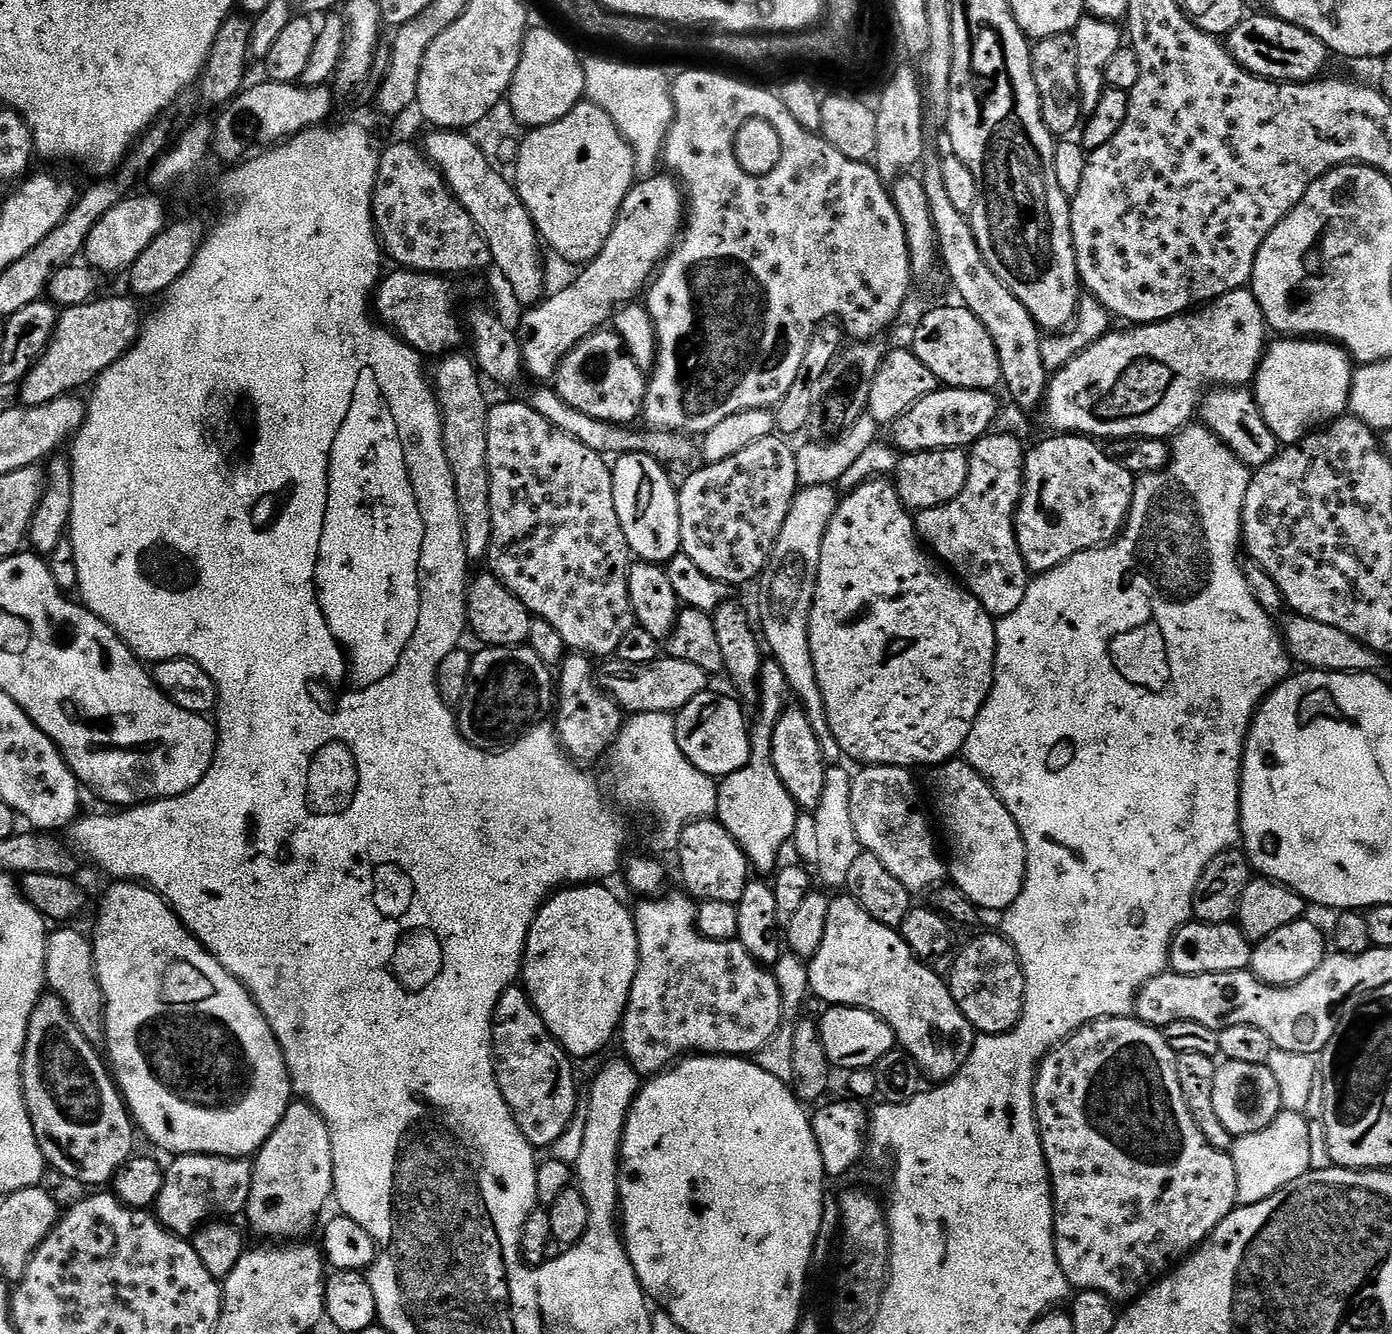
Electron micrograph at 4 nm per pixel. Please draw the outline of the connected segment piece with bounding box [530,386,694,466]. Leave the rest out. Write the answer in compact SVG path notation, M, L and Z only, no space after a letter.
M536 386L532 392L532 397L530 397L530 403L534 410L538 410L538 414L542 414L542 418L554 422L554 426L558 426L566 434L570 434L570 438L578 438L578 442L582 442L582 446L590 446L590 450L601 454L641 452L654 457L665 466L672 466L675 460L690 459L692 452L694 456L693 437L691 435L683 432L664 432L660 428L639 432L636 426L621 426L610 420L599 420L596 416L587 416L582 414L582 410L576 410L574 406L567 404L552 386Z

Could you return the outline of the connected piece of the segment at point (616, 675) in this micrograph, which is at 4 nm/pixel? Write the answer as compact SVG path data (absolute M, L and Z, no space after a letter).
M665 655L649 664L638 662L622 662L618 658L607 661L605 668L599 669L600 685L620 703L625 713L666 712L675 714L682 711L698 694L709 691L710 674L702 670L702 666L694 666L691 662L675 660Z

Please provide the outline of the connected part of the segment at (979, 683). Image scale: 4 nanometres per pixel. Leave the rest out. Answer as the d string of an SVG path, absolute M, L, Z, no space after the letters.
M884 478L868 480L839 501L822 539L821 564L809 616L809 642L814 672L821 690L822 709L828 716L830 730L838 746L848 760L861 760L859 763L864 766L885 764L912 770L915 764L939 766L963 753L966 738L970 738L970 730L992 689L996 665L996 620L943 563L933 559L922 547L922 541L916 534L913 513L904 507L896 493L895 483Z

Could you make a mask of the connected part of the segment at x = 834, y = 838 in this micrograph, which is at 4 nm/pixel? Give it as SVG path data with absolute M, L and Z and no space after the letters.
M843 765L827 767L822 797L819 799L818 807L814 809L819 851L818 862L814 868L817 879L823 882L821 885L829 889L838 887L841 889L847 885L850 869L862 851L850 811L852 778L853 773L844 769Z

